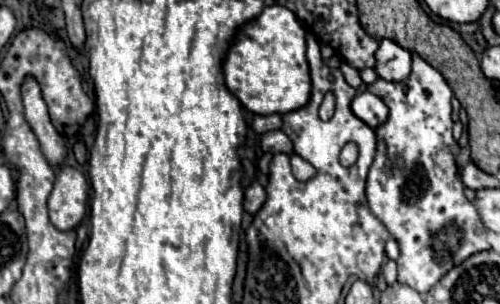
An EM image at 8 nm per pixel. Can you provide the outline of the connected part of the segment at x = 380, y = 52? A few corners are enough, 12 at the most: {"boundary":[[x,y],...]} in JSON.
{"boundary":[[391,39],[379,41],[375,73],[403,81],[411,53]]}

